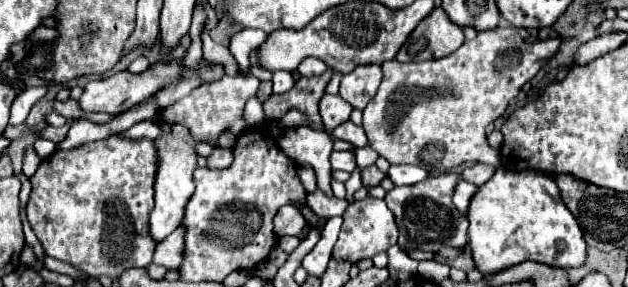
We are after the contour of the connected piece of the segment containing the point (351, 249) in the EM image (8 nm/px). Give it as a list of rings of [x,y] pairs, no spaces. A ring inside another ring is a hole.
[[[367,196],[362,202],[352,202],[350,208],[344,214],[344,224],[338,236],[338,242],[334,246],[332,256],[334,258],[344,258],[350,260],[352,264],[362,260],[362,258],[372,258],[380,252],[386,252],[390,246],[394,246],[398,240],[398,228],[394,214],[388,210],[383,199]]]

